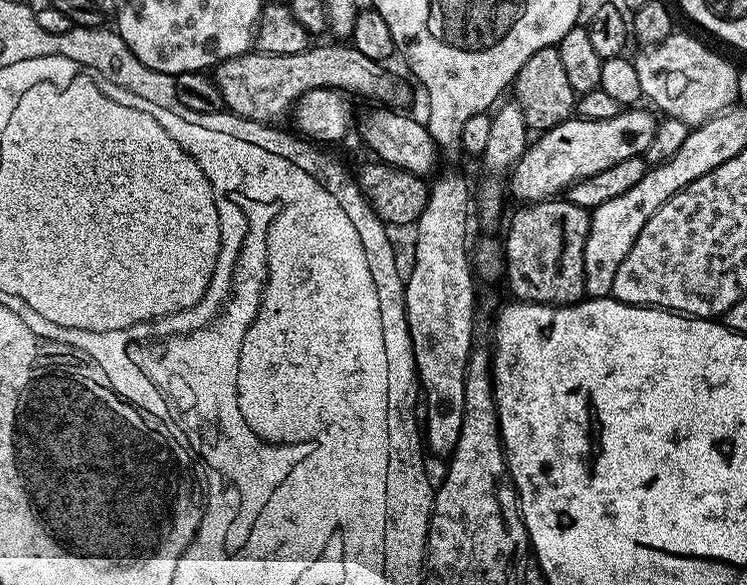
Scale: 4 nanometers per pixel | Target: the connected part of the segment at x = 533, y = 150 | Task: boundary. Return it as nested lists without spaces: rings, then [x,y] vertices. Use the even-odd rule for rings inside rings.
[[[632,106],[605,120],[564,120],[548,132],[539,133],[510,173],[511,195],[513,192],[520,202],[551,200],[567,193],[578,181],[602,174],[602,170],[615,166],[617,162],[643,157],[650,142],[654,142],[658,120],[642,109]]]

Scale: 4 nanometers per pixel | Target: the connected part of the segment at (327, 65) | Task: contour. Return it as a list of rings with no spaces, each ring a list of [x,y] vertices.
[[[331,42],[321,48],[309,46],[305,52],[298,54],[266,54],[259,50],[243,52],[241,56],[235,56],[229,60],[215,65],[214,79],[218,90],[224,99],[225,109],[247,120],[256,120],[260,124],[275,125],[279,116],[287,117],[291,113],[297,100],[315,88],[334,88],[345,93],[361,92],[364,96],[373,96],[376,100],[385,100],[388,106],[404,106],[412,100],[412,92],[400,80],[395,80],[387,72],[383,63],[366,58],[366,54],[358,54],[358,50],[344,42]]]

